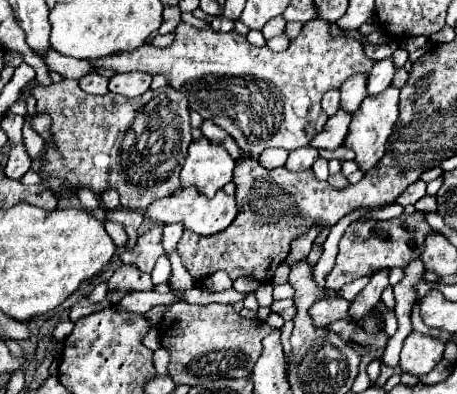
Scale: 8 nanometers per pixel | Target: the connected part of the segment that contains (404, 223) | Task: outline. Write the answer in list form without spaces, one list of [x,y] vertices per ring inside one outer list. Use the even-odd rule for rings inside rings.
[[[415,212],[411,216],[403,214],[399,218],[393,220],[385,220],[385,222],[375,222],[373,218],[361,218],[357,222],[353,222],[341,242],[339,242],[339,254],[335,260],[333,270],[327,274],[325,278],[325,288],[329,290],[337,290],[349,282],[353,282],[355,278],[361,278],[373,270],[381,270],[381,268],[405,268],[413,258],[419,258],[423,252],[423,240],[427,234],[431,234],[433,228],[425,222],[425,214],[423,212]]]

